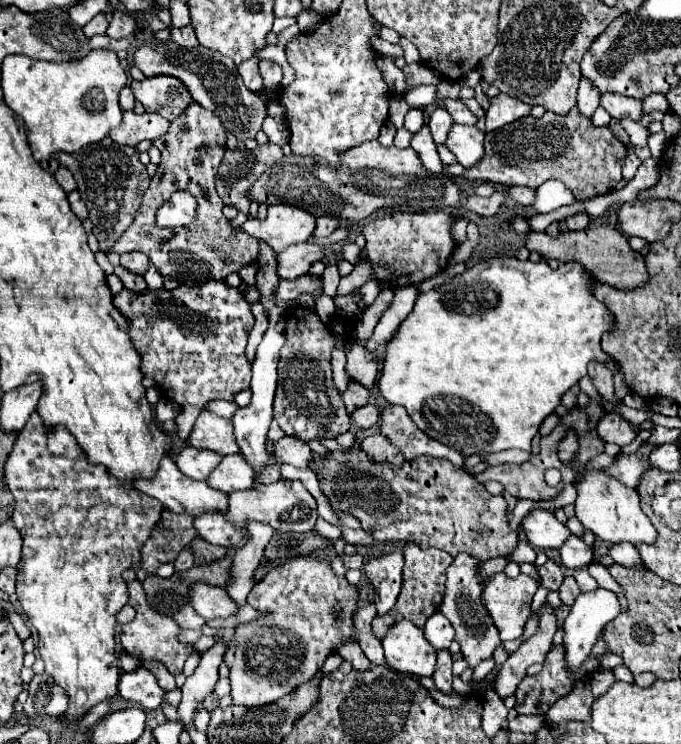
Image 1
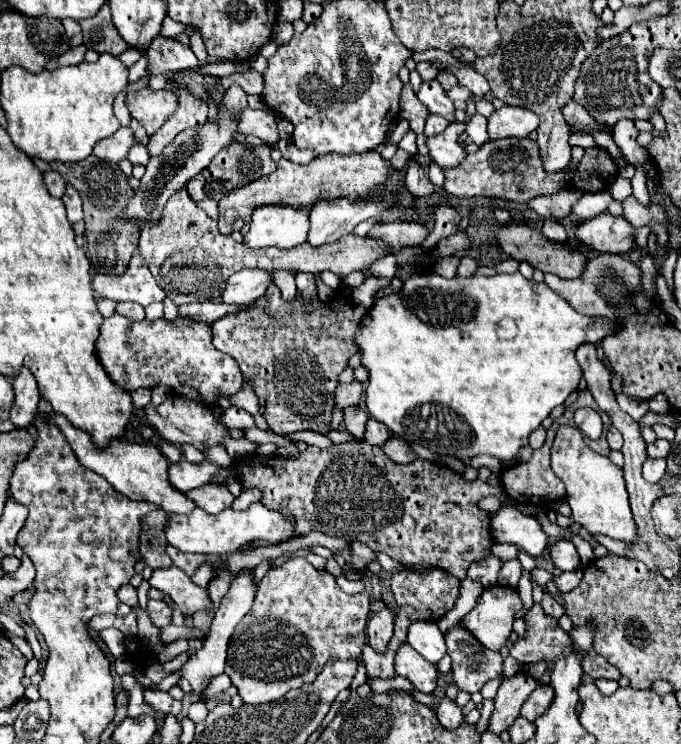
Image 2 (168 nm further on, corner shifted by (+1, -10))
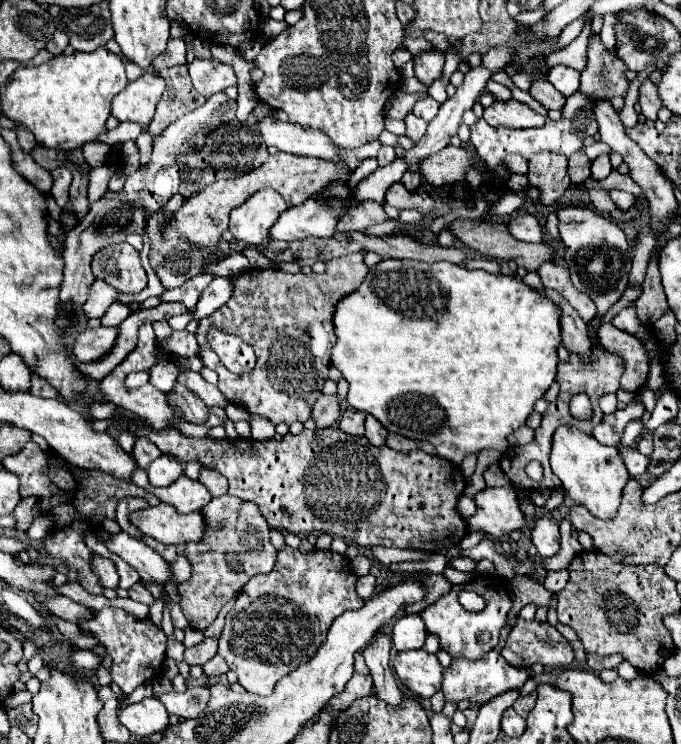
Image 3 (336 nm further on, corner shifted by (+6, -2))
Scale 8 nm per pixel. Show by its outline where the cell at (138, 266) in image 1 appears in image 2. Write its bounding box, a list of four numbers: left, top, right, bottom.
[92,250,166,306]

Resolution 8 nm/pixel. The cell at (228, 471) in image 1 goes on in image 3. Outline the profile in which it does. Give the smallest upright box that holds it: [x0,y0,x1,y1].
[135,468,211,514]

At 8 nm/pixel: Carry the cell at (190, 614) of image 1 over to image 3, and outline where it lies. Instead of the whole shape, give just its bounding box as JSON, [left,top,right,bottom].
[129,582,155,606]

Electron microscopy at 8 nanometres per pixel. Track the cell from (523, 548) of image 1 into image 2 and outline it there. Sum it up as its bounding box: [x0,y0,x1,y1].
[490,544,518,562]

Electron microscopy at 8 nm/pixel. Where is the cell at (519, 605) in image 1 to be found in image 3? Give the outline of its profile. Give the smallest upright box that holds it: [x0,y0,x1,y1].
[421,576,513,658]

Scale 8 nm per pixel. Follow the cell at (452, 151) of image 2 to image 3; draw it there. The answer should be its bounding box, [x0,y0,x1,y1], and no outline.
[405,114,427,142]

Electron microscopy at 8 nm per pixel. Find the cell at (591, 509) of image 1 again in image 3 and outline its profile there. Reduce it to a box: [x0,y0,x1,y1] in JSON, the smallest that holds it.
[551,426,629,520]

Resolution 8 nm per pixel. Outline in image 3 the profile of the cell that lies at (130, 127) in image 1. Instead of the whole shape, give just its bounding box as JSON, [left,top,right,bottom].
[81,142,111,168]

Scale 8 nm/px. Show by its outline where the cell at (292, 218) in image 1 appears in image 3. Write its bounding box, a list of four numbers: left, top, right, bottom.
[229,190,287,244]

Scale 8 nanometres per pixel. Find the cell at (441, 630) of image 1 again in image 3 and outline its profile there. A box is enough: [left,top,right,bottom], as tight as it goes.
[391,614,427,650]

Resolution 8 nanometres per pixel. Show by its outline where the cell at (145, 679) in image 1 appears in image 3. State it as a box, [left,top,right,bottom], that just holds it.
[159,686,209,718]

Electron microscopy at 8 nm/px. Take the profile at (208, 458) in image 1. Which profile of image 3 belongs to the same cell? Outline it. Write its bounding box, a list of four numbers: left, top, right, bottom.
[147,454,183,486]

